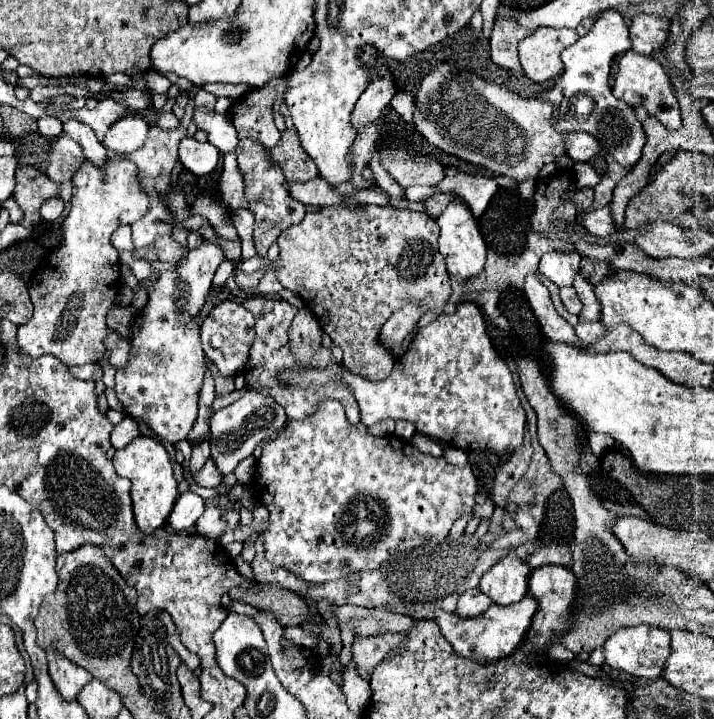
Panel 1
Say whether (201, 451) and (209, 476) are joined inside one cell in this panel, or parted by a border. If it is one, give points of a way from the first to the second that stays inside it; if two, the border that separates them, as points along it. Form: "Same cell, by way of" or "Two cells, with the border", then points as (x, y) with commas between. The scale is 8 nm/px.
Two cells, with the border (192, 475), (197, 475), (203, 469), (203, 466), (211, 459)

